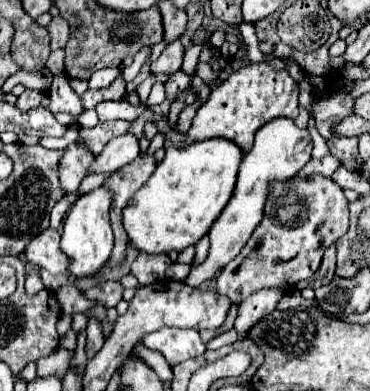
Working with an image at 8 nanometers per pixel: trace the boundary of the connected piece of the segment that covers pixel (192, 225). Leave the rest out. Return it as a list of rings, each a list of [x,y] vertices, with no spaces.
[[[223,138],[201,140],[187,146],[185,150],[175,148],[170,141],[165,139],[164,149],[165,158],[159,162],[153,176],[147,180],[147,184],[143,184],[133,194],[133,198],[123,210],[123,226],[127,230],[129,244],[135,246],[139,252],[147,252],[147,254],[163,254],[163,252],[167,254],[171,250],[183,252],[187,246],[197,244],[209,232],[213,220],[217,220],[217,216],[229,202],[235,188],[235,180],[237,180],[237,170],[243,158],[241,148]]]

